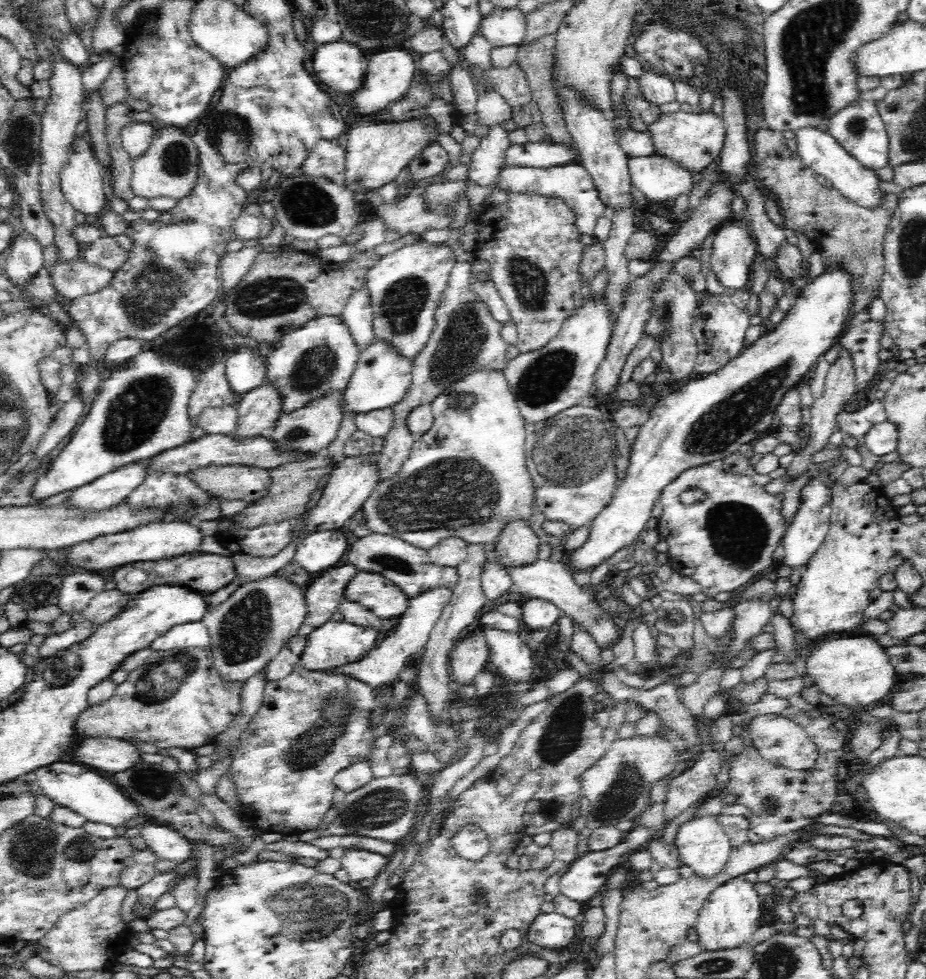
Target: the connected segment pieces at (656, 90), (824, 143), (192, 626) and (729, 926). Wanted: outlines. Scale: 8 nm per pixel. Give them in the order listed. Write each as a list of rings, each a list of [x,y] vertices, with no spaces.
[[[643,69],[638,84],[646,101],[656,106],[676,101],[673,78],[663,73]]]
[[[804,126],[795,129],[794,140],[797,142],[797,153],[804,164],[817,172],[820,178],[828,179],[834,188],[848,196],[850,200],[858,202],[860,205],[871,205],[882,201],[884,193],[878,188],[879,177],[862,167],[862,165],[850,156],[844,147],[828,132],[819,130],[816,126]]]
[[[203,621],[173,626],[148,646],[152,652],[183,651],[189,648],[210,647],[211,636]]]
[[[744,875],[730,877],[730,880],[718,885],[718,888],[710,892],[703,902],[695,924],[699,935],[698,941],[703,946],[703,950],[732,948],[740,942],[752,940],[752,936],[758,928],[760,908],[764,903],[765,900],[754,889],[754,883],[746,880]]]

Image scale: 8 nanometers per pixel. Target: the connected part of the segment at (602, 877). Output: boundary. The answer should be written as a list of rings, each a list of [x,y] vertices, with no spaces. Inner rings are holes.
[[[640,827],[634,828],[627,833],[625,840],[611,849],[594,852],[589,851],[586,855],[582,855],[576,862],[570,865],[570,868],[561,874],[559,888],[564,896],[581,903],[582,901],[591,899],[598,895],[606,887],[606,881],[613,871],[626,863],[627,857],[634,851],[641,849],[647,840],[647,833]]]

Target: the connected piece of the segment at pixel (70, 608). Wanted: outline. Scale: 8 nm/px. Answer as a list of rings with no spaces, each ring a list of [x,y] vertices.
[[[74,573],[63,579],[58,590],[58,608],[61,614],[83,614],[90,601],[104,590],[104,579],[98,573]]]

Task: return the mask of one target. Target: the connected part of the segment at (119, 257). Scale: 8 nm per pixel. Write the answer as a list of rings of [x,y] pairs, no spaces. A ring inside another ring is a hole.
[[[110,236],[94,244],[86,245],[84,248],[86,262],[110,270],[114,274],[120,272],[130,260],[130,252],[126,252],[122,246],[119,246],[118,240]]]

